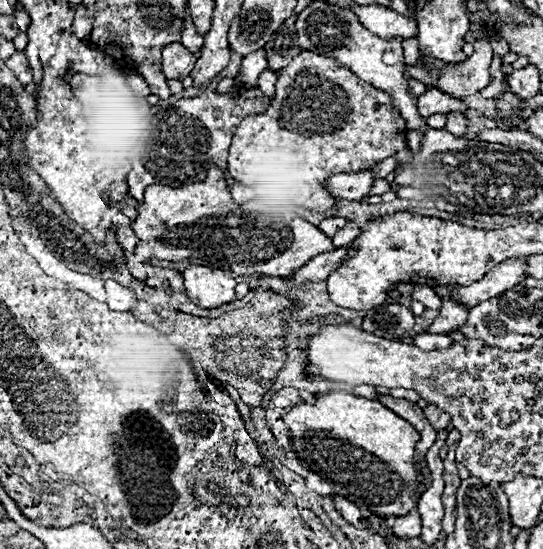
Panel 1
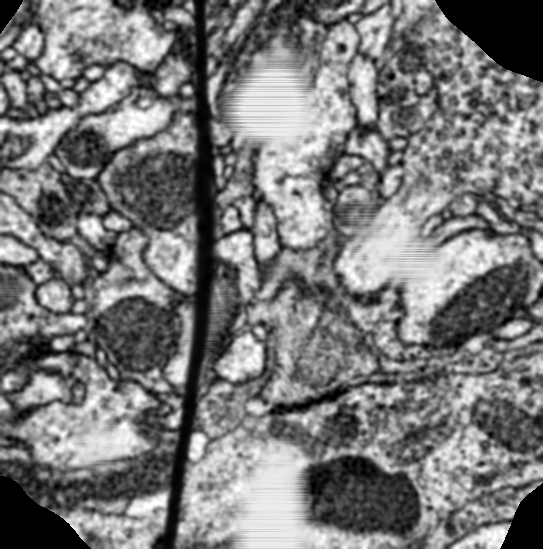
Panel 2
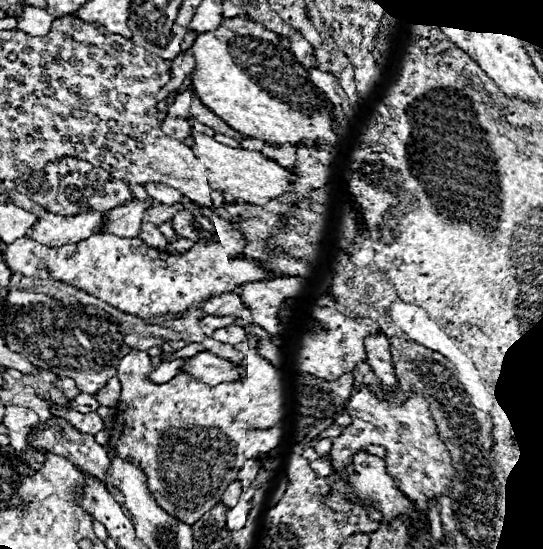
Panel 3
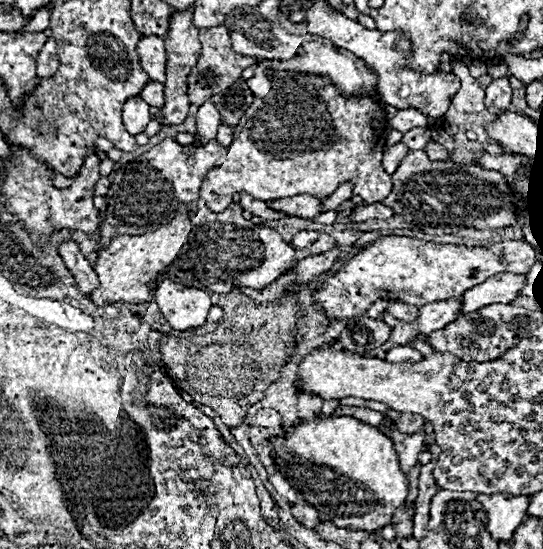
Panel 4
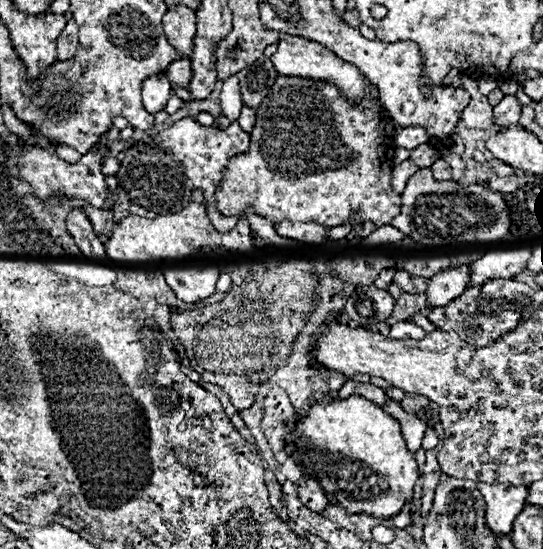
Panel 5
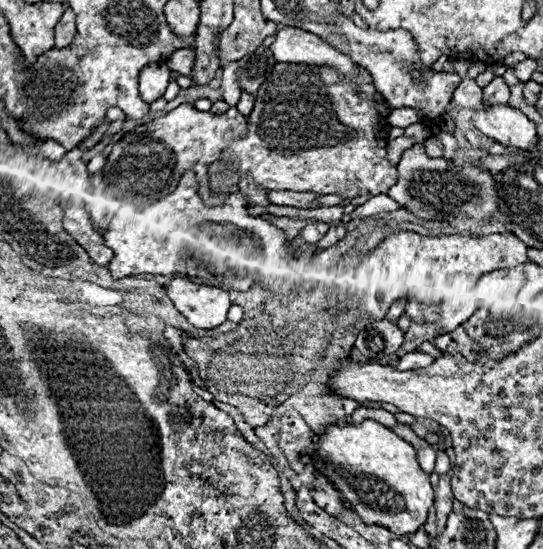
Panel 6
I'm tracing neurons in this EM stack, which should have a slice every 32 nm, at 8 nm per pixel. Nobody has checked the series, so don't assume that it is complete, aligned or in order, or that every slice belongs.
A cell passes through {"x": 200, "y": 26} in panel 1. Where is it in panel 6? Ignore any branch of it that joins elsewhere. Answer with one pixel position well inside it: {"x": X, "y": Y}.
{"x": 182, "y": 13}

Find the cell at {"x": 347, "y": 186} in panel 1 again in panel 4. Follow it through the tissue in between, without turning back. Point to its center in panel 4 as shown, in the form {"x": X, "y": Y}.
{"x": 303, "y": 206}

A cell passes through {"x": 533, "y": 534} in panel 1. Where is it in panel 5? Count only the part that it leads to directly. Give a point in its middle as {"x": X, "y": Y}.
{"x": 528, "y": 536}

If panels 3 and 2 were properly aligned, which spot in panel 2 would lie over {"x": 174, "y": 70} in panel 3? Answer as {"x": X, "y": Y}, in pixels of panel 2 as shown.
{"x": 524, "y": 213}

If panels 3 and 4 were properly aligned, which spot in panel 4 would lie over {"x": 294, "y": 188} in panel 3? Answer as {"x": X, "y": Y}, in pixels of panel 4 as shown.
{"x": 287, "y": 374}

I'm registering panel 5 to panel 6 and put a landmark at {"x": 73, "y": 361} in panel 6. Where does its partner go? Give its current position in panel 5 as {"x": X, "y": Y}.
{"x": 66, "y": 348}

